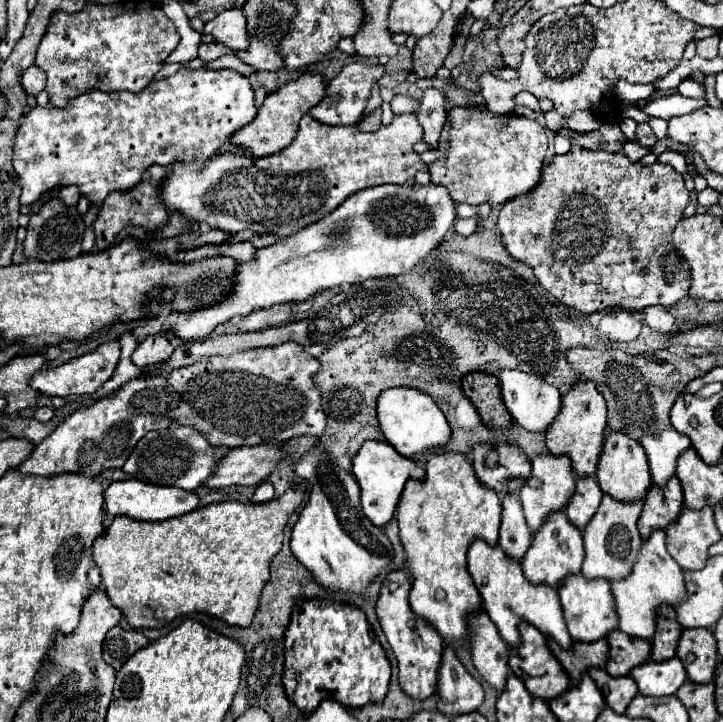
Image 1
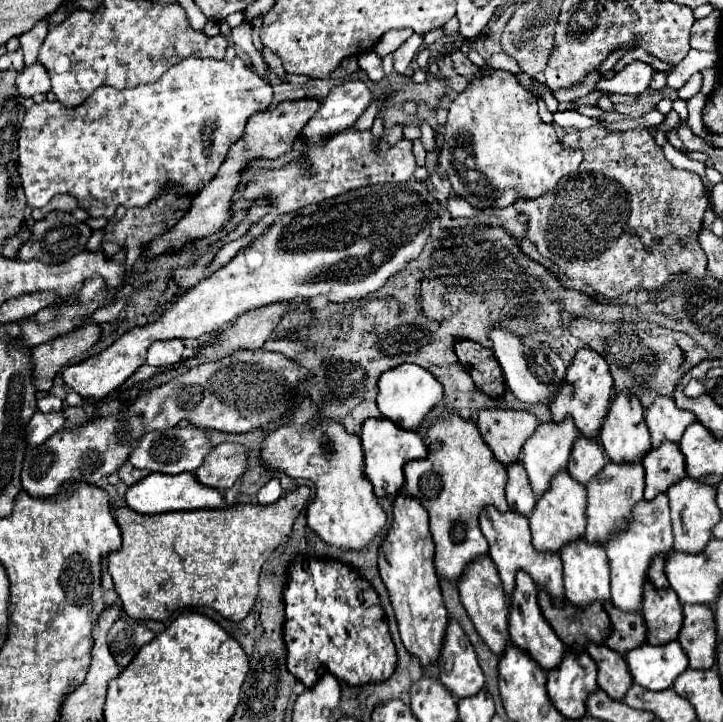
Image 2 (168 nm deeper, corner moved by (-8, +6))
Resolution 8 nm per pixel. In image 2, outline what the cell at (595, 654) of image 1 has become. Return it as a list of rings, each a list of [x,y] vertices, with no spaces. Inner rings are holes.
[[[546,593],[538,595],[540,609],[558,635],[558,639],[574,653],[582,653],[588,643],[602,645],[610,635],[610,619],[602,605],[590,605],[590,609],[554,609]]]

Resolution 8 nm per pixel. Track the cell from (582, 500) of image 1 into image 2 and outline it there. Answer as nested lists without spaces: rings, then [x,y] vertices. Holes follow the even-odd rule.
[[[578,437],[574,445],[574,453],[570,457],[570,477],[576,479],[580,485],[588,485],[592,477],[596,477],[604,465],[606,465],[606,455],[602,453],[602,447],[598,441],[584,441],[584,437]]]

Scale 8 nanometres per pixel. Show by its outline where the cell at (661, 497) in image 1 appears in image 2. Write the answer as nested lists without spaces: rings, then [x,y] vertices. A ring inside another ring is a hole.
[[[666,443],[658,449],[652,449],[642,465],[646,471],[646,501],[652,501],[660,493],[666,493],[674,483],[686,477],[686,461],[678,445]]]

